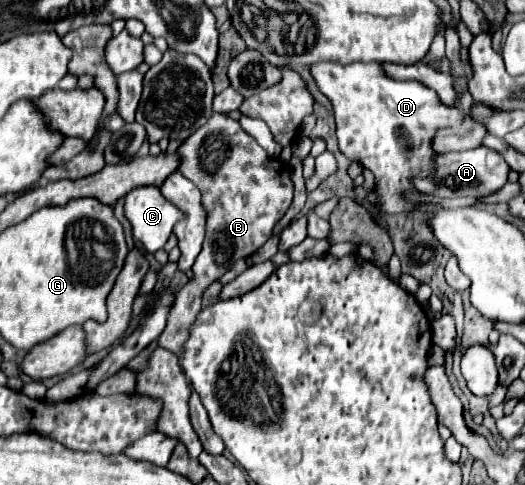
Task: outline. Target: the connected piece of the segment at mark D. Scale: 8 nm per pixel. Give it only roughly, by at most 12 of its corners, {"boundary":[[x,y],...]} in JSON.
{"boundary":[[380,64],[310,66],[340,152],[376,178],[382,210],[432,174],[456,106]]}

